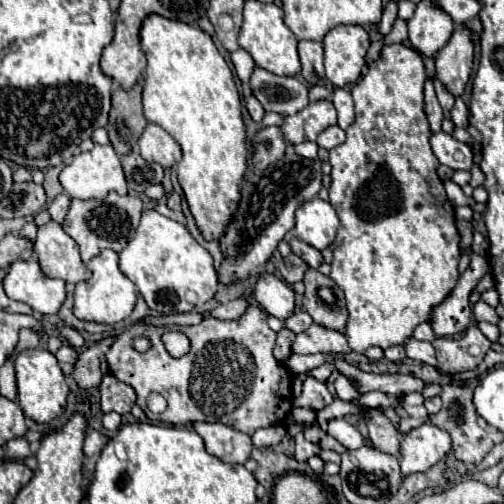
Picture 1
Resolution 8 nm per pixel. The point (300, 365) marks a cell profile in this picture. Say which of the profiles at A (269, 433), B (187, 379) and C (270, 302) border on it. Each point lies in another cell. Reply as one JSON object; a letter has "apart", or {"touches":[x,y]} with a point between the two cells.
{"A":"apart","B":{"touches":[288,368]},"C":"apart"}

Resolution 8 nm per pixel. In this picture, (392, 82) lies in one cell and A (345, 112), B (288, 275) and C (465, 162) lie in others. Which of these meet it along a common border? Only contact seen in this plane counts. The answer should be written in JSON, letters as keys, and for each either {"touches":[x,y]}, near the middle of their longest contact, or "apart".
{"A":{"touches":[353,108]},"B":"apart","C":{"touches":[432,150]}}

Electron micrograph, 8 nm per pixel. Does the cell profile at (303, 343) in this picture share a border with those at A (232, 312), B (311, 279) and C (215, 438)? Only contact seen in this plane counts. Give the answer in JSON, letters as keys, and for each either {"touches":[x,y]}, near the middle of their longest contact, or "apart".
{"A":"apart","B":{"touches":[327,327]},"C":"apart"}

